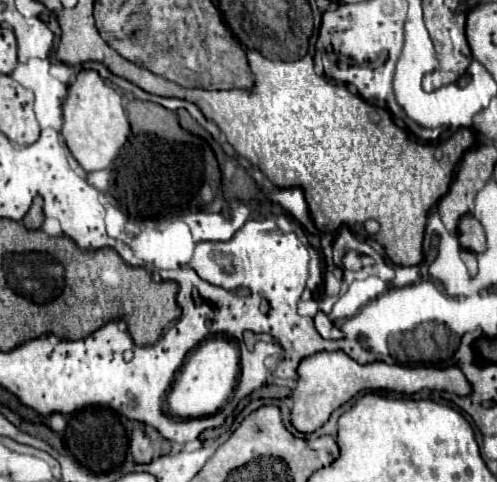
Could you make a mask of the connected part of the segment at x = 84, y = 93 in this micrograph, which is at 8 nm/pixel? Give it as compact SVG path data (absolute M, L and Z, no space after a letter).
M79 71L63 103L63 139L85 171L105 169L121 151L129 135L129 121L119 93L97 71Z

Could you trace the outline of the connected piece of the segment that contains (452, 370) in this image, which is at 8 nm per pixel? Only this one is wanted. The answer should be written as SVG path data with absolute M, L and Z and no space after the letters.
M321 351L315 353L299 363L299 379L297 379L297 391L293 393L293 427L301 433L311 433L319 427L323 427L331 413L347 403L351 397L355 397L359 391L369 389L389 389L405 395L413 395L421 389L435 389L435 391L449 391L455 395L469 395L471 383L465 379L459 367L403 367L403 365L387 365L383 361L375 363L357 363L343 351Z

